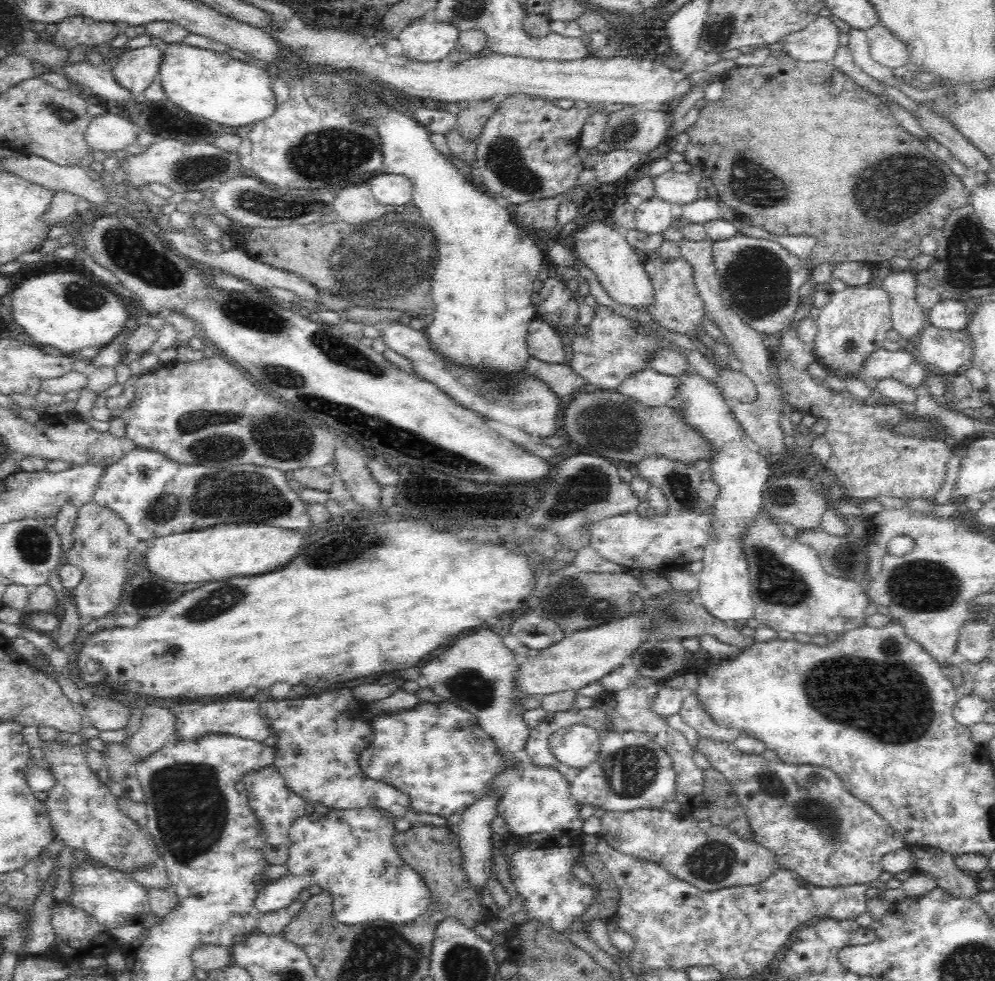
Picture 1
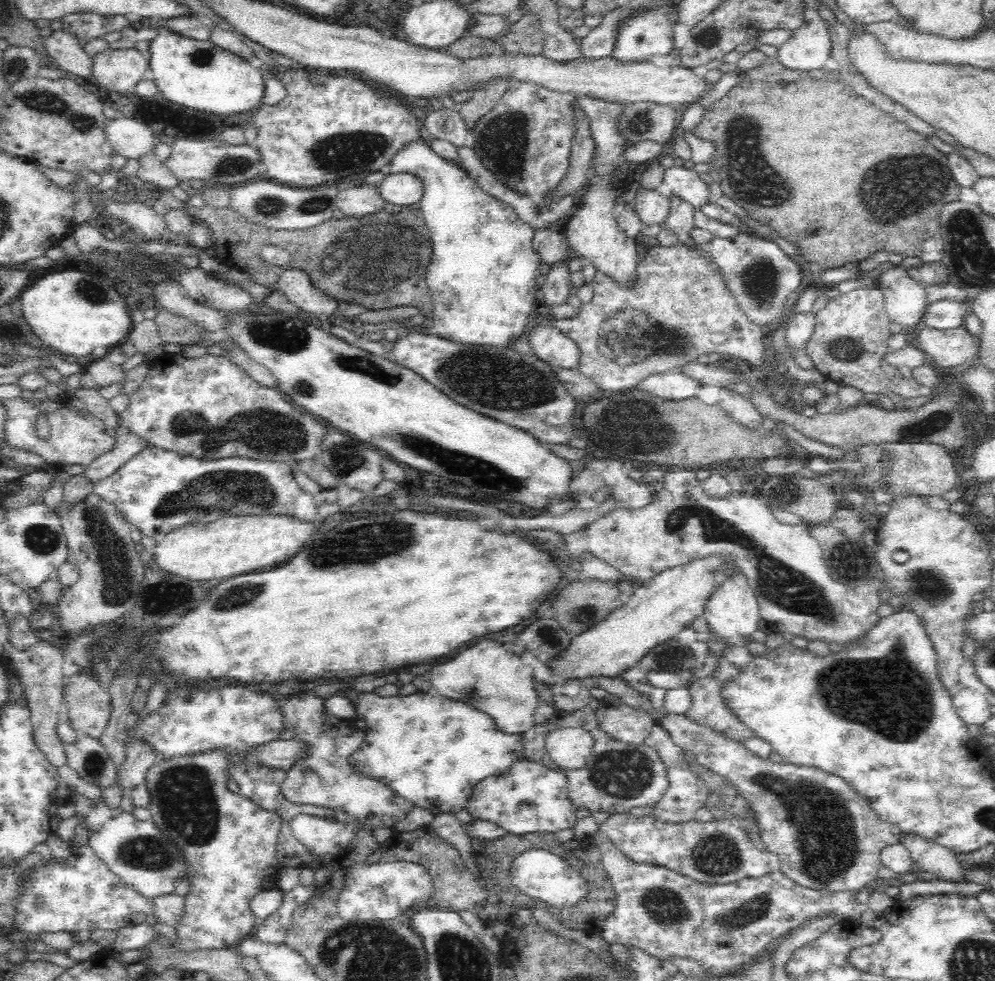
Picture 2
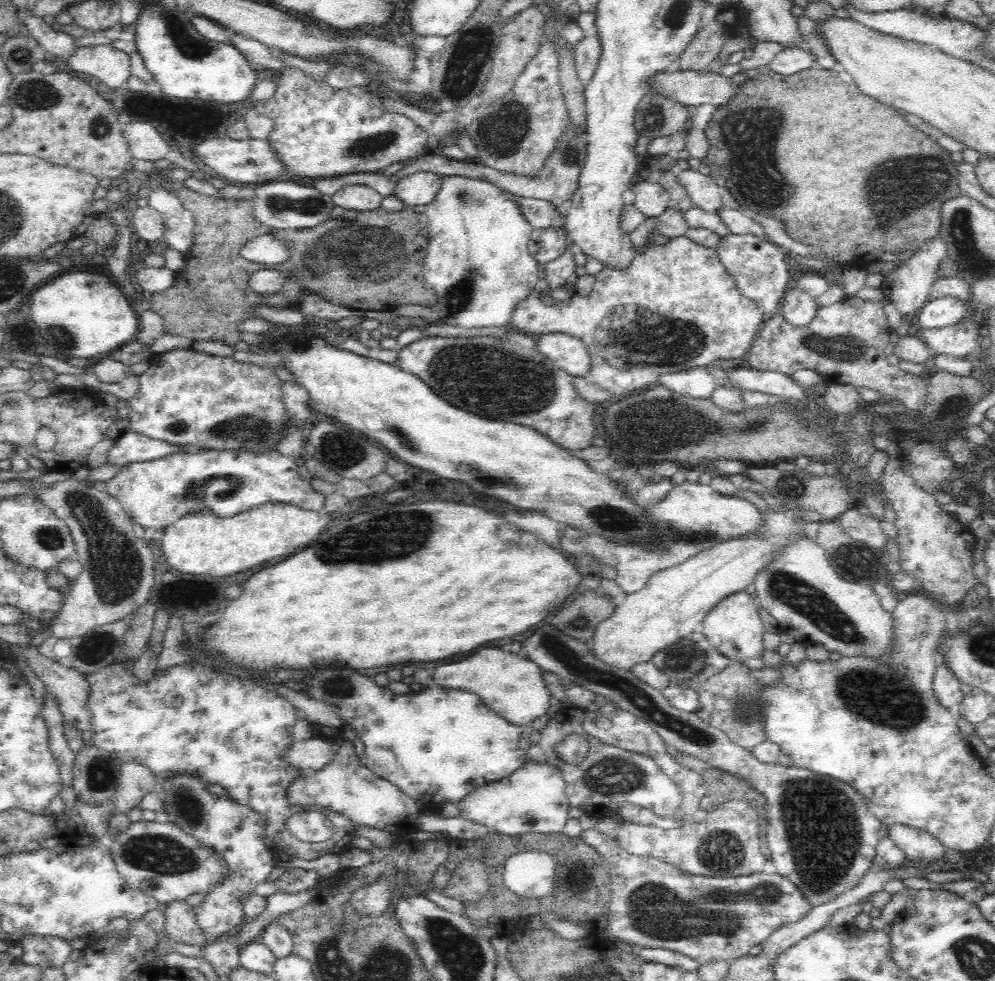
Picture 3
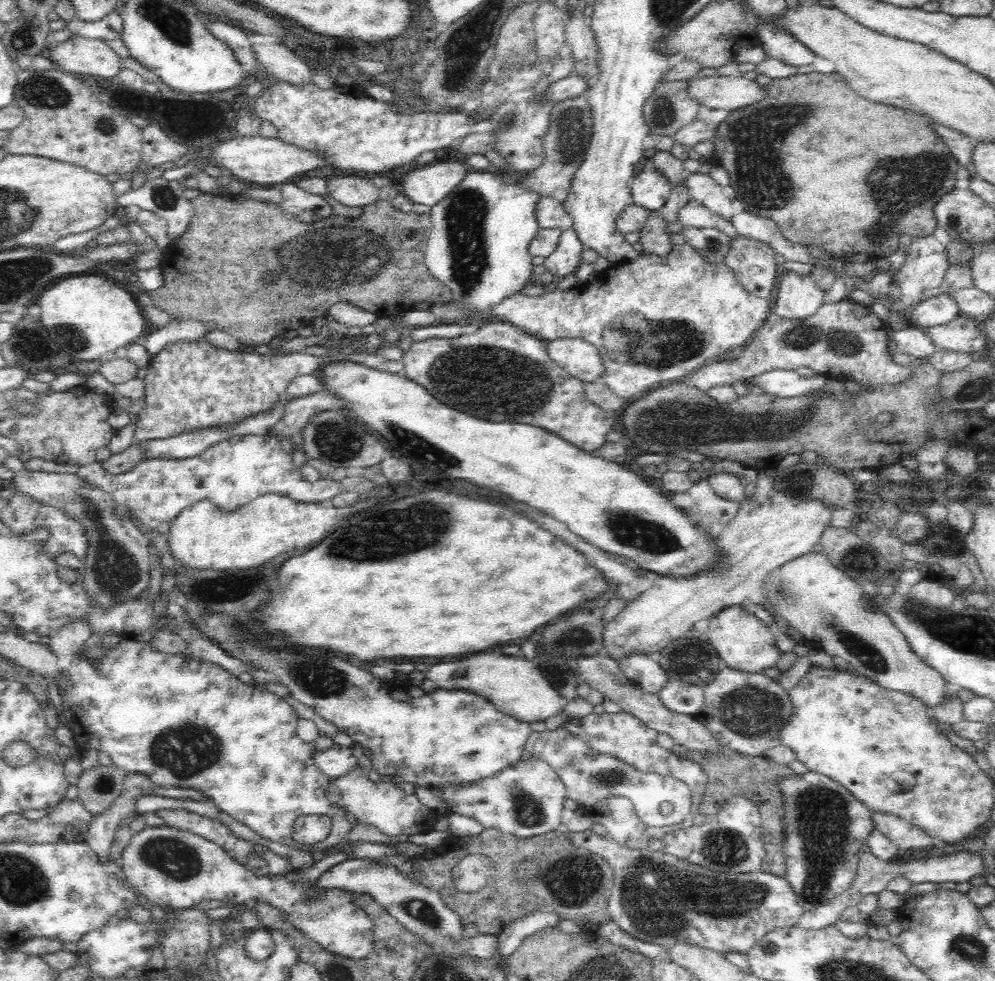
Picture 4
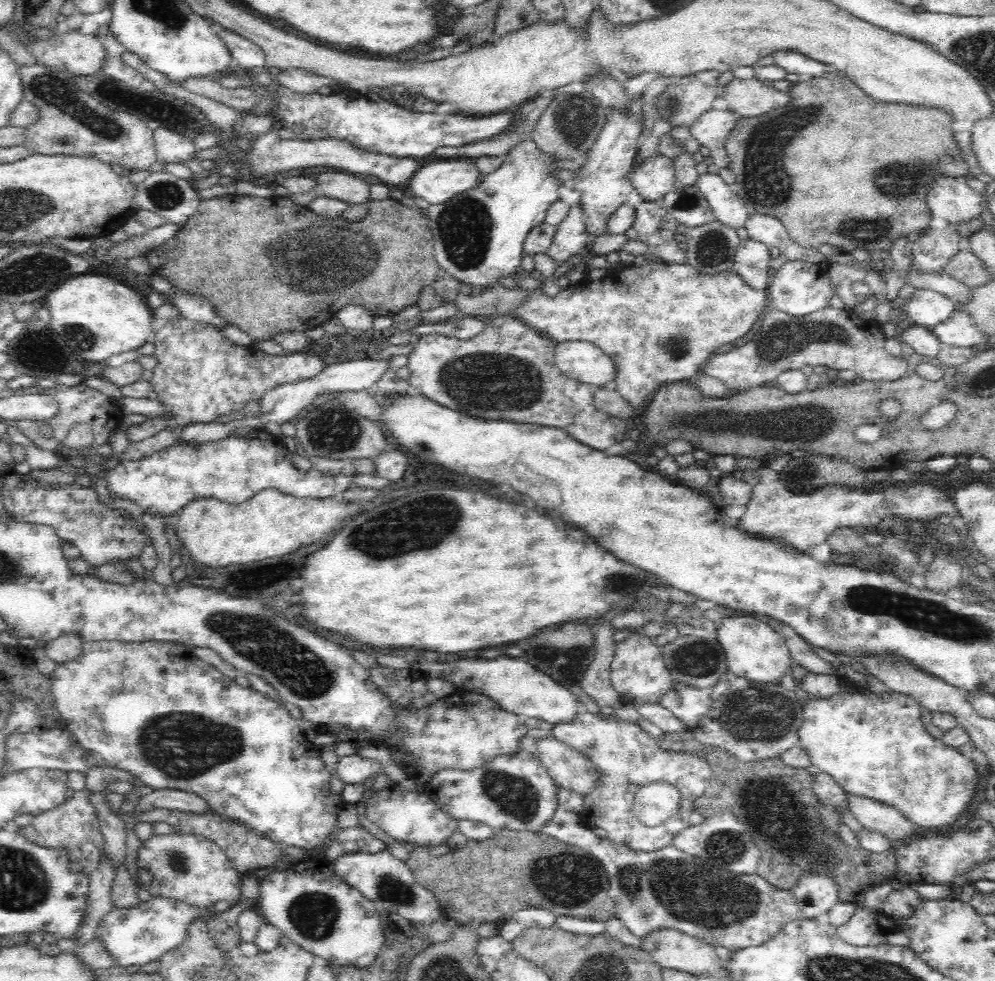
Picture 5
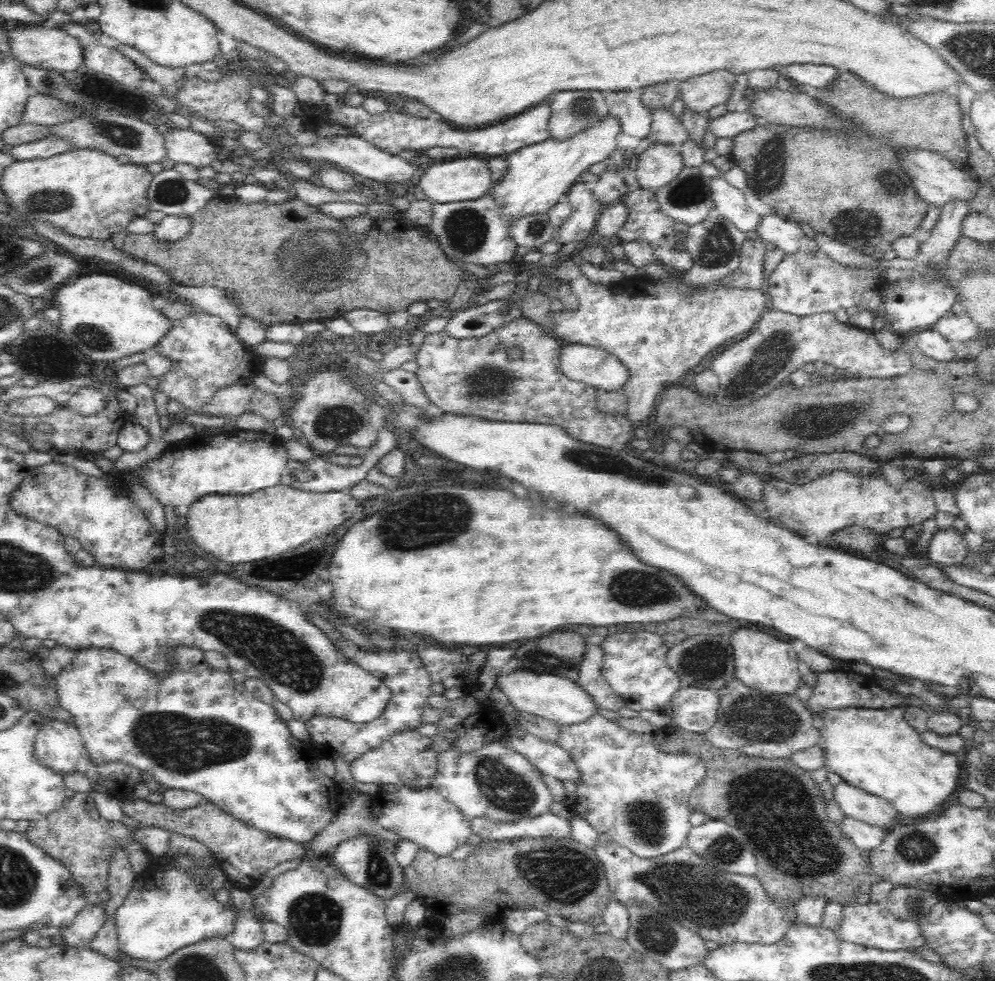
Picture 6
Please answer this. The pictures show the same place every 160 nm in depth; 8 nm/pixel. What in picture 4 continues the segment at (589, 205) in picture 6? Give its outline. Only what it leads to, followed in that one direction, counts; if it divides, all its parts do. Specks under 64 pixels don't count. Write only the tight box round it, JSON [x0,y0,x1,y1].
[545,228,583,279]

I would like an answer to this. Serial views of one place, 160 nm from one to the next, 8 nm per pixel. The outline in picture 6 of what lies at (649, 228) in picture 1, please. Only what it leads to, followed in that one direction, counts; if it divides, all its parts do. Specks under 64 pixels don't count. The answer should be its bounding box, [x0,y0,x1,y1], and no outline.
[635,144,682,192]

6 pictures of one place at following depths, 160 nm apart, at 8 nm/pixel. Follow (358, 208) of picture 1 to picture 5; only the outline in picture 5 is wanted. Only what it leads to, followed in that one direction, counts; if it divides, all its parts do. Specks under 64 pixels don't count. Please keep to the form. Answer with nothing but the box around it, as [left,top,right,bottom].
[316,172,371,205]

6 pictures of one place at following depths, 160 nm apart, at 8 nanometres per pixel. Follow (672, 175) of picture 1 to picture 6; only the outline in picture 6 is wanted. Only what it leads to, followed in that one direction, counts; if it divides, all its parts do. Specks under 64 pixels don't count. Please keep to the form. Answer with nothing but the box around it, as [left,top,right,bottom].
[710,176,761,233]

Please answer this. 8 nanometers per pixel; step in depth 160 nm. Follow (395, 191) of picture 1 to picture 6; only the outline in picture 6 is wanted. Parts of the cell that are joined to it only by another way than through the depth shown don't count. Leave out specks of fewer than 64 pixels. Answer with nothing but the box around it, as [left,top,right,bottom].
[417,156,492,204]

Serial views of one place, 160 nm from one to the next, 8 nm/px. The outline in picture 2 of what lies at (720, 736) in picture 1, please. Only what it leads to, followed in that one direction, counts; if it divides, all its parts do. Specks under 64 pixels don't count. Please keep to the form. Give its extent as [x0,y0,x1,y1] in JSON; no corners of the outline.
[685,677,754,743]

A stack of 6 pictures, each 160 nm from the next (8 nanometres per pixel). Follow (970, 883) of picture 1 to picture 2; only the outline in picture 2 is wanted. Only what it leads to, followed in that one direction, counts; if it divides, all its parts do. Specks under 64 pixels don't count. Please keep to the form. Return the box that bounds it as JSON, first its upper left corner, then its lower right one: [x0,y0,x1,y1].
[901,834,967,884]

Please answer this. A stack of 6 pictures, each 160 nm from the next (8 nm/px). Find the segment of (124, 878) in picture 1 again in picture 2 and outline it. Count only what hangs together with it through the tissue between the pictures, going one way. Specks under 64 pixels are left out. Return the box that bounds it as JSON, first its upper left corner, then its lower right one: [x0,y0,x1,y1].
[15,845,152,933]

